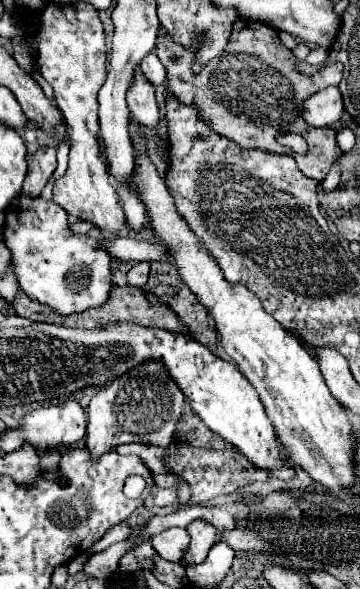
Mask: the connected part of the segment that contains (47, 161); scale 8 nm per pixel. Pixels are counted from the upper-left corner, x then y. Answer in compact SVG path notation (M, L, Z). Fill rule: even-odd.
M39 147L33 155L29 155L27 159L27 177L25 177L25 183L23 183L23 193L25 195L31 195L31 197L37 197L47 179L53 175L55 167L57 167L57 159L55 159L55 153L57 149L55 147Z

